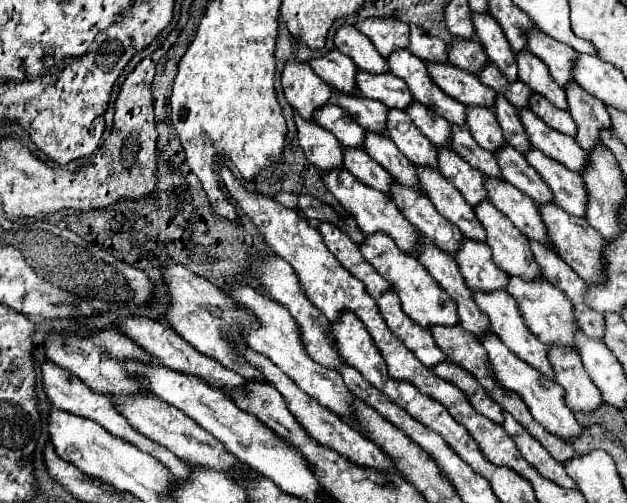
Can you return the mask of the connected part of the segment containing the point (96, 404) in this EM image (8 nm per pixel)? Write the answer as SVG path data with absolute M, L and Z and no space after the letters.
M46 359L44 363L40 363L40 369L42 369L44 393L46 393L46 397L50 399L50 403L52 403L54 407L64 409L64 411L68 411L68 413L72 413L72 415L88 417L88 419L100 423L100 425L102 425L104 429L108 429L112 435L116 435L116 437L120 437L120 439L124 439L124 441L130 441L130 443L136 445L140 451L144 451L144 453L156 457L158 461L162 461L162 463L172 471L174 477L188 477L188 465L184 465L184 461L180 461L174 453L168 453L168 449L164 449L162 445L156 445L152 439L148 439L148 437L144 437L142 433L138 433L136 429L132 429L130 423L114 409L112 401L110 401L106 395L100 395L100 393L92 391L92 389L90 389L88 385L84 385L84 381L80 381L76 375L68 373L66 369L58 367L56 363L52 363L52 361L48 361L48 359Z

